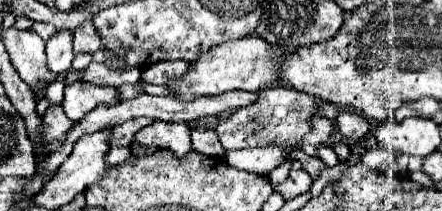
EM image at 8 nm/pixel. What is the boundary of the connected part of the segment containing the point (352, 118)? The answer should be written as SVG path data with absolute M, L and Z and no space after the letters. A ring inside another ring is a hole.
M340 113L340 117L336 119L336 123L338 123L338 131L346 137L346 139L354 139L354 141L358 141L358 139L362 139L366 133L368 133L368 121L362 117L362 115L358 115L358 113Z

